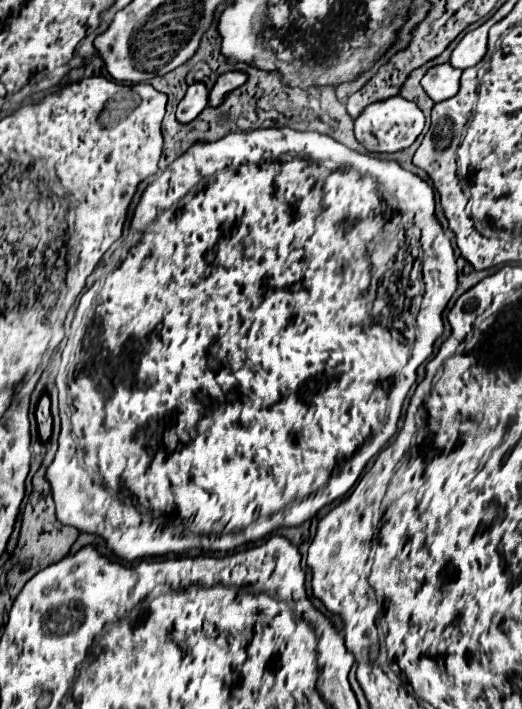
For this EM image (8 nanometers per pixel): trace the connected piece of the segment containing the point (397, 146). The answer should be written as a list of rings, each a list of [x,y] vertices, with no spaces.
[[[394,96],[394,98],[388,98],[384,102],[370,104],[354,120],[356,140],[368,152],[380,152],[380,154],[392,154],[392,152],[406,150],[408,146],[414,144],[414,140],[420,136],[422,130],[424,130],[424,114],[422,114],[422,110],[414,102],[404,100],[402,96]]]

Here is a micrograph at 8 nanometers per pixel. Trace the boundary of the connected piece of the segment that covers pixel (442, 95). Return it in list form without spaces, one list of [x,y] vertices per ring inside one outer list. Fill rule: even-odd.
[[[442,64],[442,66],[434,66],[426,72],[426,76],[422,78],[422,88],[424,92],[438,104],[442,100],[452,98],[454,94],[458,94],[460,88],[460,70],[452,68],[450,64]]]

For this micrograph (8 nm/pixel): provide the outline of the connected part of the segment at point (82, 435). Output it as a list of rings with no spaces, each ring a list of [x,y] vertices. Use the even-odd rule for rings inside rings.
[[[292,128],[234,132],[216,142],[194,144],[164,170],[164,176],[148,184],[134,210],[130,236],[126,236],[120,250],[120,264],[108,272],[94,302],[95,291],[89,290],[82,295],[75,311],[68,346],[62,352],[58,370],[58,378],[68,382],[66,386],[74,402],[72,406],[70,398],[62,398],[60,402],[60,446],[46,478],[52,486],[58,520],[80,532],[102,536],[108,548],[128,562],[144,556],[178,554],[190,548],[228,552],[240,544],[256,542],[280,526],[300,526],[314,518],[320,508],[342,498],[354,486],[370,458],[396,432],[402,402],[416,382],[416,370],[430,358],[434,342],[444,330],[442,312],[456,292],[454,250],[434,216],[434,190],[428,182],[396,162],[370,158],[338,144],[330,136]],[[116,326],[128,334],[132,332],[132,336],[144,336],[148,326],[150,344],[146,348],[118,344],[114,340]]]

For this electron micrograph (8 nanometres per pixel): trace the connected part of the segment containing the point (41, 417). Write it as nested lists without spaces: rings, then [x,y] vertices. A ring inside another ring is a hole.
[[[45,392],[39,402],[35,412],[38,433],[43,443],[47,442],[52,433],[53,419],[50,412],[51,401],[47,392]]]

